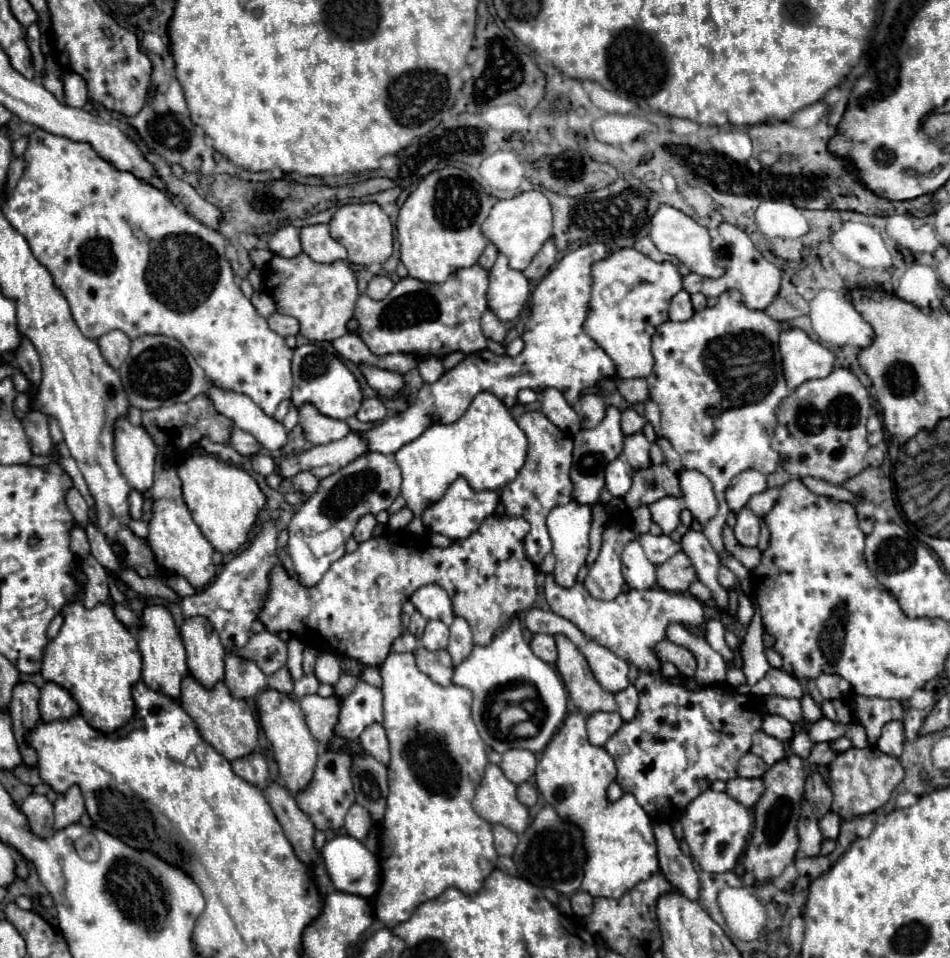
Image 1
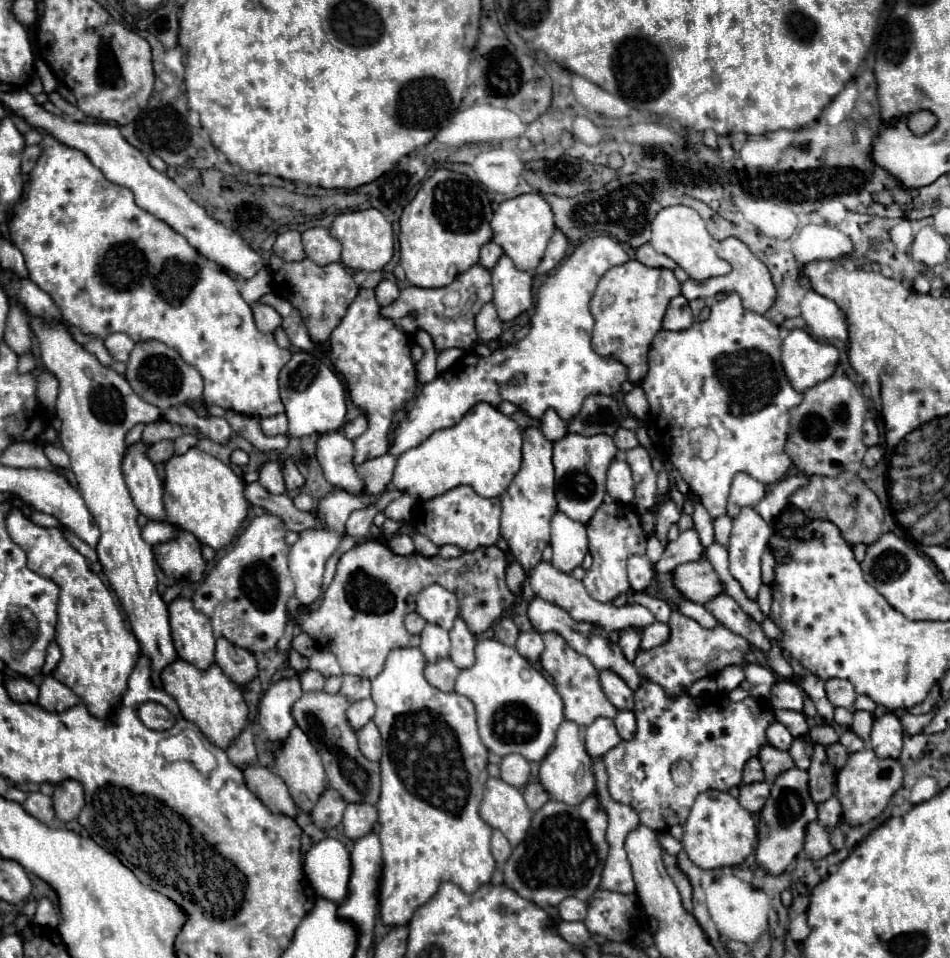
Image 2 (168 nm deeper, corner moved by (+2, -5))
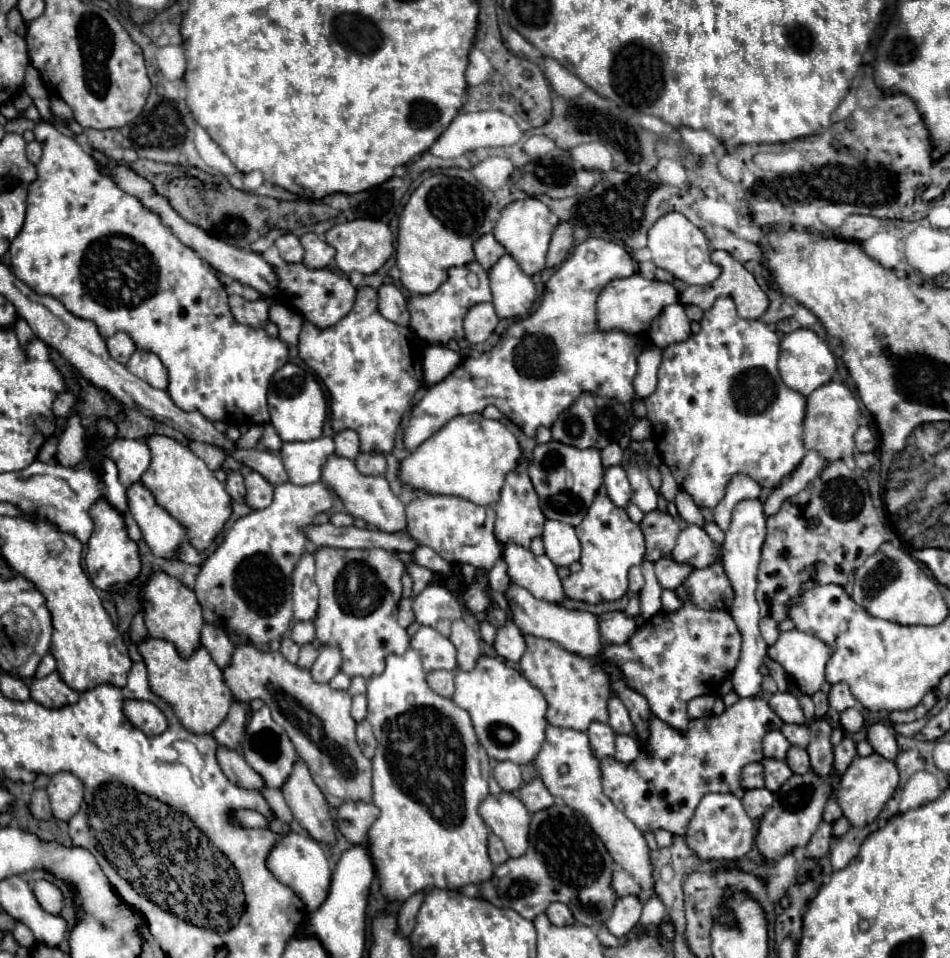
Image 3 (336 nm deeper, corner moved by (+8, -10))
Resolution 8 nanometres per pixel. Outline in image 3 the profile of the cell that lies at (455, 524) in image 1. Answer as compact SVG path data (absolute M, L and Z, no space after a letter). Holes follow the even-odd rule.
M423 494L407 504L407 532L419 544L433 548L447 562L471 564L475 568L491 570L501 556L501 544L493 534L495 510L491 506L477 506L459 496Z

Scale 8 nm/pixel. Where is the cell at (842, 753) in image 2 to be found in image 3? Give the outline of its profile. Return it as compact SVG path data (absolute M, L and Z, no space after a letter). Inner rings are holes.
M843 738L839 746L833 748L833 754L835 754L835 760L833 760L833 768L835 768L835 774L837 776L843 776L847 766L851 764L851 760L857 756L855 752L855 742L851 738Z

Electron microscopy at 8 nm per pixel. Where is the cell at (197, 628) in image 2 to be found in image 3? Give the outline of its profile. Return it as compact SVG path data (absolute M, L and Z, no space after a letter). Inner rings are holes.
M159 572L159 574L153 574L153 578L147 582L143 590L143 600L145 600L145 626L149 630L149 636L175 644L179 656L189 658L201 646L199 642L201 626L205 626L195 592L183 586L179 580Z

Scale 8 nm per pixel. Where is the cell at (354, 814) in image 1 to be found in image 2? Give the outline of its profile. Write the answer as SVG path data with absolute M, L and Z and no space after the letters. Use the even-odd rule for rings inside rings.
M349 803L343 815L343 829L345 835L353 841L371 833L377 821L377 807L369 803Z

